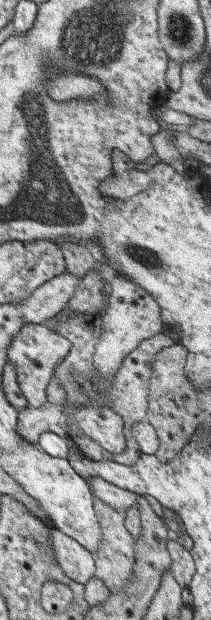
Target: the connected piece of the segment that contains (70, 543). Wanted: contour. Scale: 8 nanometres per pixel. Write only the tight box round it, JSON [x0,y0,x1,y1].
[51,529,94,583]

